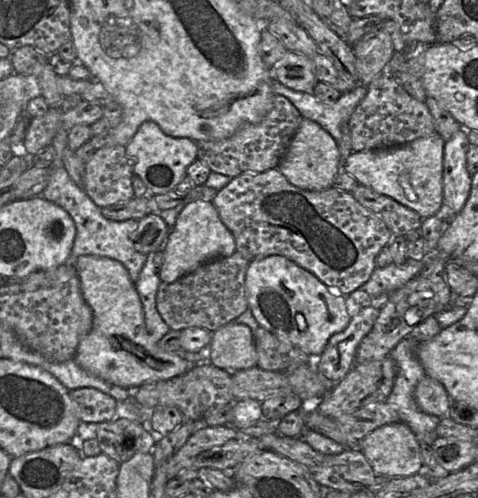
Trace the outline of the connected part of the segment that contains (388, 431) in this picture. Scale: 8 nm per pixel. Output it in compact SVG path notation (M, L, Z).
M383 425L360 442L360 450L378 475L408 477L421 471L419 441L408 425Z

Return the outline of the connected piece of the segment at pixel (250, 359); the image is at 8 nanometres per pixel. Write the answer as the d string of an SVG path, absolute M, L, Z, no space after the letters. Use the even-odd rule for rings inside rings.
M228 323L212 333L208 362L213 366L236 372L257 365L257 352L251 329L244 324Z

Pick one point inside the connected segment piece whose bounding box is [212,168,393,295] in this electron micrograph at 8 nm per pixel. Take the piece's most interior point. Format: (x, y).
(329, 233)

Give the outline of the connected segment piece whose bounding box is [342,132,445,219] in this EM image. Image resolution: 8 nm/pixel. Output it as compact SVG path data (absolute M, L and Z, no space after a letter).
M435 132L397 147L353 151L342 170L353 176L359 184L396 200L424 219L436 214L443 205L444 143Z

